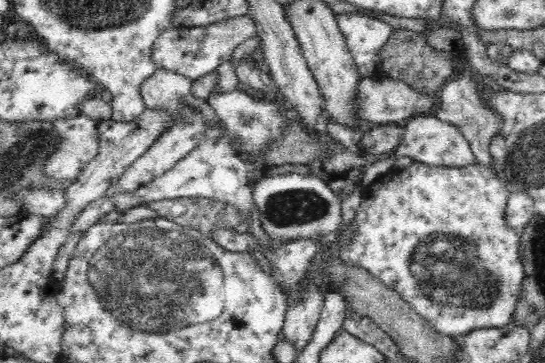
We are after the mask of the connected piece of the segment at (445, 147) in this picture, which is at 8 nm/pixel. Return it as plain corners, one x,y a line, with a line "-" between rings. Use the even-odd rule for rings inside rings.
413,115
405,132
403,142
391,154
410,156
429,166
464,167
476,162
476,158
464,134
450,122
439,120
435,116

